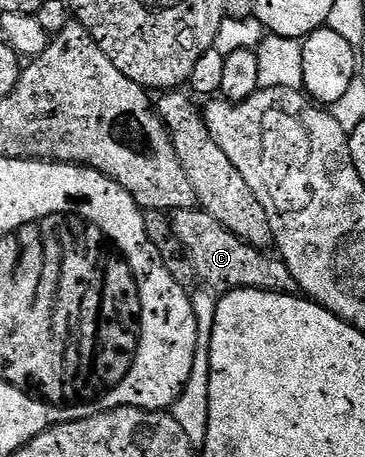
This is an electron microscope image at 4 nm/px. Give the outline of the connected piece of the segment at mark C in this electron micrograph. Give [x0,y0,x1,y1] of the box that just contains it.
[169,208,297,294]

